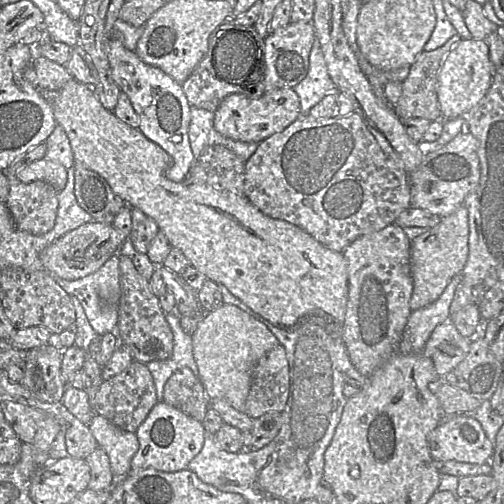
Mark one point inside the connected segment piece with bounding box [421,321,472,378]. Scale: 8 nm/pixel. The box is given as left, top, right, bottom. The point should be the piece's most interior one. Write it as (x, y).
(445, 346)

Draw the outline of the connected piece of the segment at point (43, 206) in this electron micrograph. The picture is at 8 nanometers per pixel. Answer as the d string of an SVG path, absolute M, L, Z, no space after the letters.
M9 177L9 193L4 203L17 231L43 235L54 226L58 192L43 181L23 183Z

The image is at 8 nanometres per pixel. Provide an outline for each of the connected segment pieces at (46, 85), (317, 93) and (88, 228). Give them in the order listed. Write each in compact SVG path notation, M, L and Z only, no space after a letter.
M43 56L33 58L25 78L41 92L56 92L74 79L63 65Z
M317 40L314 41L310 51L308 73L293 87L293 90L299 96L302 115L308 115L309 110L327 94L338 93L328 73L321 46Z
M91 221L61 236L47 246L39 255L45 270L54 277L77 280L97 271L112 255L117 254L126 240L113 225Z

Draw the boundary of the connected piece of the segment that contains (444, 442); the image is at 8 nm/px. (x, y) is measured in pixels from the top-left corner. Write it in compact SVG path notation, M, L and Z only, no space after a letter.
M466 415L438 424L428 435L428 448L433 460L472 464L490 462L494 452L481 424Z

